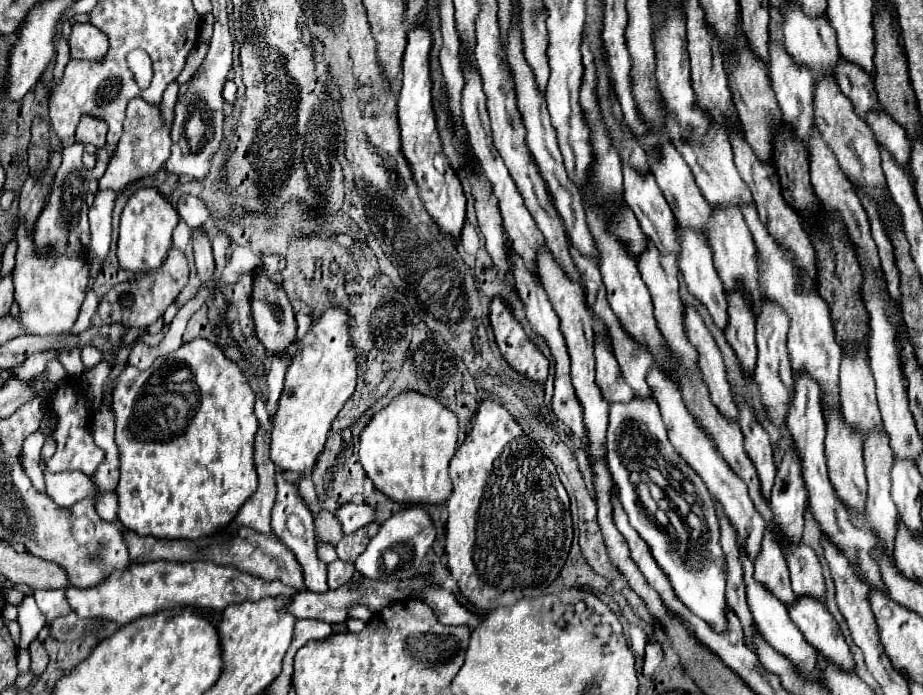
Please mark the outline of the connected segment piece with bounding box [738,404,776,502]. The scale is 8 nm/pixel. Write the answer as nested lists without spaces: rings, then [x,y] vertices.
[[[740,404],[738,424],[740,424],[742,434],[744,434],[744,448],[746,448],[750,460],[754,462],[754,466],[758,470],[762,496],[766,498],[766,502],[770,502],[770,492],[772,492],[774,478],[776,478],[776,466],[772,460],[770,438],[768,438],[766,430],[756,422],[752,410],[744,404]]]

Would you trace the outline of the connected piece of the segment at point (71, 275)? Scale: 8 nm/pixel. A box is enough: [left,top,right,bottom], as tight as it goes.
[14,234,88,336]

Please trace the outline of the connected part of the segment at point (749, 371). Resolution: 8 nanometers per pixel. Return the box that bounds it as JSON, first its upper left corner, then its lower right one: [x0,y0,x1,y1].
[726,290,756,378]

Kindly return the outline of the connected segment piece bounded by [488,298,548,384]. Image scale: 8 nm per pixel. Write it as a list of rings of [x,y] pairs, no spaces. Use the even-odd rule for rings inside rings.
[[[500,298],[492,300],[488,318],[494,330],[500,354],[510,364],[510,368],[528,380],[544,384],[548,376],[548,360],[528,340],[526,332],[522,330],[522,326],[516,322],[512,312]]]

